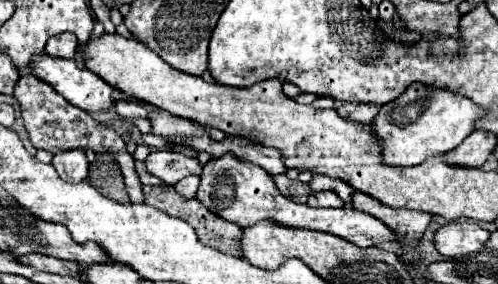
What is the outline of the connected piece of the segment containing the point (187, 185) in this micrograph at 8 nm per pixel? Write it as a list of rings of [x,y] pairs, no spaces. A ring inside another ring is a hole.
[[[186,176],[186,178],[180,180],[174,188],[176,188],[176,192],[178,192],[180,196],[184,196],[184,198],[196,198],[198,182],[200,182],[198,176]]]

